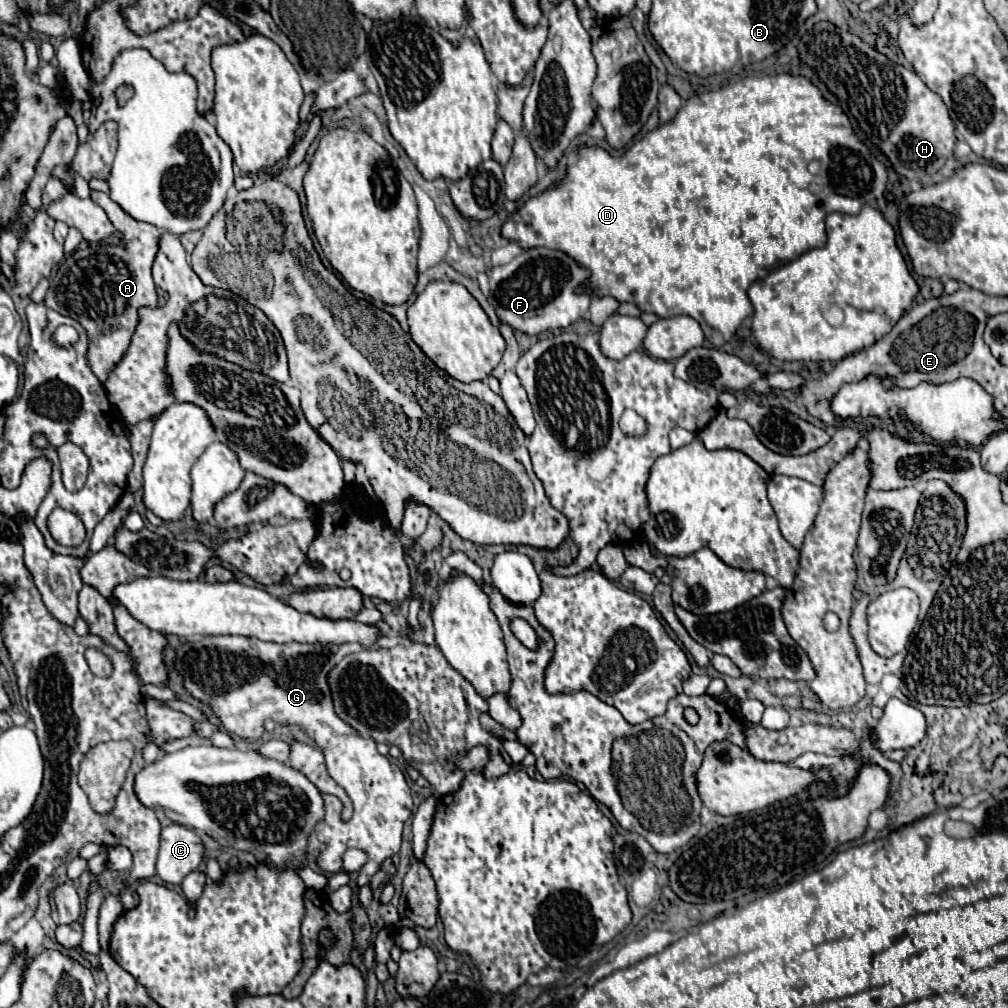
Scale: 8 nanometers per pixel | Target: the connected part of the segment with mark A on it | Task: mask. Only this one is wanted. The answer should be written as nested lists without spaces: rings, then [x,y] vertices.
[[[92,192],[92,200],[104,208],[108,216],[112,216],[112,224],[122,232],[124,244],[90,244],[84,250],[72,252],[58,268],[58,272],[50,278],[50,288],[46,292],[44,304],[62,316],[72,316],[86,328],[90,336],[86,358],[92,372],[100,378],[100,382],[104,382],[108,372],[122,358],[130,344],[138,322],[138,308],[156,306],[158,296],[152,280],[152,264],[154,254],[158,254],[158,238],[162,234],[156,226],[130,218],[130,214],[126,214],[104,192]]]

